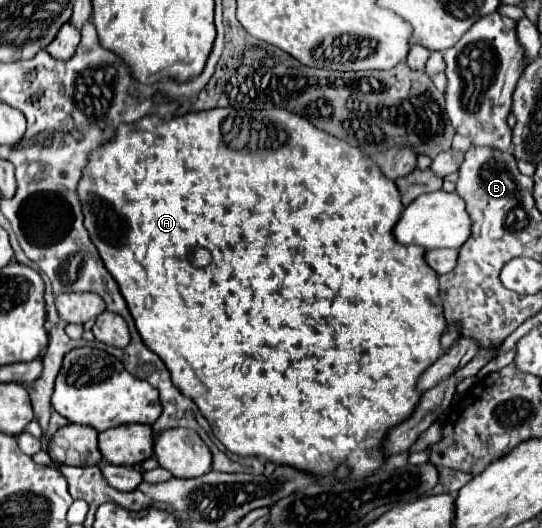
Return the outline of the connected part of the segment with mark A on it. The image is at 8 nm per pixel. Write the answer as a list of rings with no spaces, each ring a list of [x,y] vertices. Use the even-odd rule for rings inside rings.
[[[206,109],[170,121],[160,121],[160,117],[152,115],[136,123],[120,125],[112,141],[106,141],[88,155],[88,165],[84,167],[84,177],[76,193],[84,213],[84,227],[104,267],[118,283],[144,345],[164,361],[172,383],[198,405],[200,413],[212,425],[216,439],[228,451],[264,457],[276,465],[292,465],[316,477],[332,477],[342,463],[352,467],[352,477],[372,475],[382,467],[384,455],[380,453],[380,445],[384,435],[392,425],[412,415],[420,399],[416,381],[420,373],[438,359],[440,337],[446,323],[436,295],[438,275],[424,261],[426,249],[400,245],[392,235],[404,211],[400,193],[394,181],[388,181],[368,155],[284,109]],[[200,247],[208,249],[212,255],[206,267],[192,263],[192,255]]]

